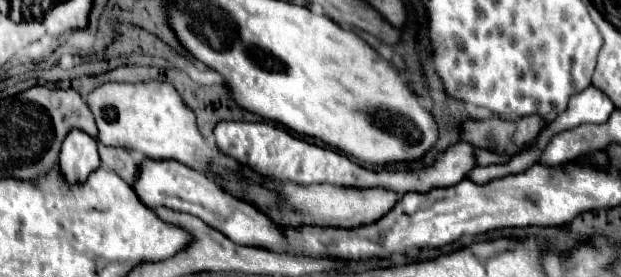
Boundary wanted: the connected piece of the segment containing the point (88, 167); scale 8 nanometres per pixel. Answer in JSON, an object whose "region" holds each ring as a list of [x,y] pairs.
{"region":[[[73,130],[63,140],[59,154],[59,172],[69,184],[83,184],[91,172],[101,166],[97,142],[81,130]]]}

